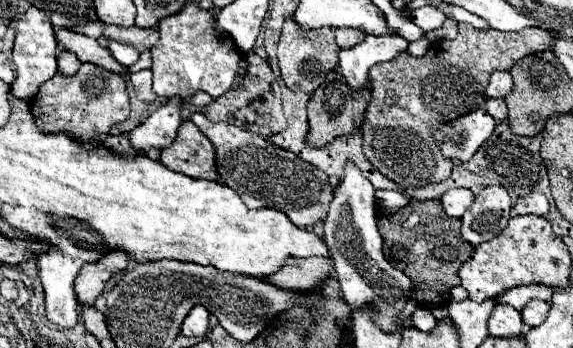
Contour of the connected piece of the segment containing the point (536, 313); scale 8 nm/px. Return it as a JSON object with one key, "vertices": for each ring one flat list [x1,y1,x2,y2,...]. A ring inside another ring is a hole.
{"vertices":[[534,299,534,301,530,301,530,303,524,307,524,311,522,311,522,321,524,321,528,327,542,325,542,323,544,323,544,317,548,317,548,309,550,309,550,303,540,301,540,299]]}

